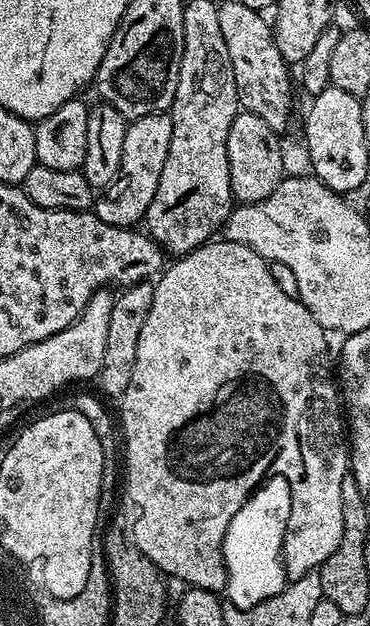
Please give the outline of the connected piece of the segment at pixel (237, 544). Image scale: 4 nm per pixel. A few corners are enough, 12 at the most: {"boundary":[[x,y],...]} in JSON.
{"boundary":[[265,477],[223,536],[227,601],[248,610],[288,583],[290,482]]}

